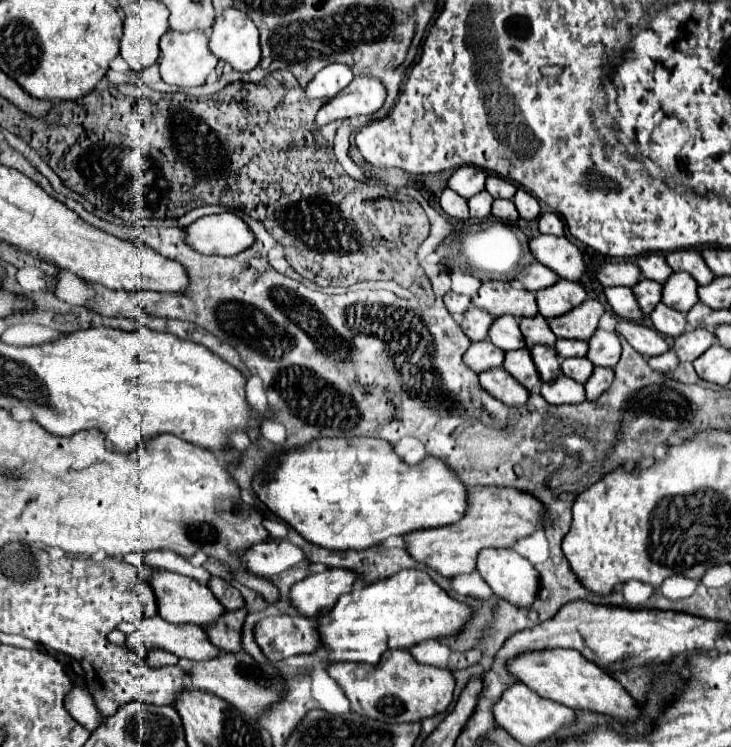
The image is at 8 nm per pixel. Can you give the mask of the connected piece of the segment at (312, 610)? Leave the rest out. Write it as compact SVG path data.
M325 569L309 575L291 589L291 605L305 617L321 617L331 611L339 595L353 589L361 581L359 573L347 569Z

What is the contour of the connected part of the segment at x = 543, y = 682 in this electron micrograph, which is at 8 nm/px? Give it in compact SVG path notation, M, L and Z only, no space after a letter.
M551 649L551 651L535 651L535 653L523 653L517 659L509 661L509 671L529 685L533 691L543 695L545 699L557 701L571 709L585 709L593 713L609 715L621 723L631 723L639 717L643 717L643 711L639 709L637 701L623 689L623 685L607 675L601 667L595 663L589 663L579 655L579 651L573 649Z

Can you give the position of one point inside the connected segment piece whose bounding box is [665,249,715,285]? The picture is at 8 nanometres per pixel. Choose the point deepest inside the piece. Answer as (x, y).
(691, 261)

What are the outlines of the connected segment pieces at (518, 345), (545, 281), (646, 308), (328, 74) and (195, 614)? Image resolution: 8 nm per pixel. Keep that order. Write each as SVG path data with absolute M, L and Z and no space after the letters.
M503 315L497 317L489 329L489 339L503 351L513 351L513 349L523 349L525 339L519 327L519 321L513 315Z
M531 263L531 265L527 265L521 273L519 273L519 277L517 277L521 283L523 283L523 287L527 289L527 291L539 291L539 289L543 289L543 287L549 287L551 283L557 283L559 281L559 277L557 277L557 273L555 271L551 271L549 267L545 267L545 265L541 265L541 263Z
M641 279L635 287L633 287L635 295L637 295L637 301L639 305L643 307L643 313L645 317L655 309L655 305L661 301L661 291L663 291L663 285L661 283L655 283L651 279Z
M331 63L323 67L313 81L305 87L309 99L333 99L343 87L347 87L353 81L353 71L349 65L343 63Z
M157 569L157 573L153 573L153 577L151 577L151 587L153 587L155 597L157 597L159 615L163 619L167 619L169 623L177 623L177 625L193 623L193 625L199 625L199 627L211 627L225 613L225 607L217 601L217 597L209 591L209 587L199 585L191 577L171 573L171 571L165 571L165 569Z

